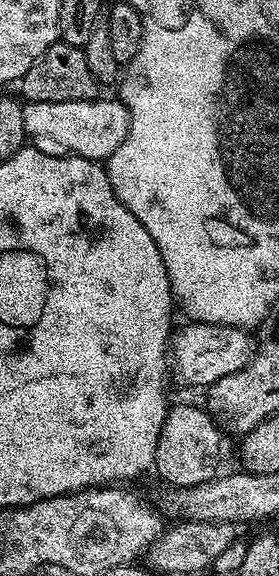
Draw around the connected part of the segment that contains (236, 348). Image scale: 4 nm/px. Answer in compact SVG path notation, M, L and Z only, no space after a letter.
M185 322L172 333L167 349L167 364L171 376L189 388L208 389L219 378L227 378L227 374L235 374L253 359L255 343L248 331L235 326L222 324L202 324Z

